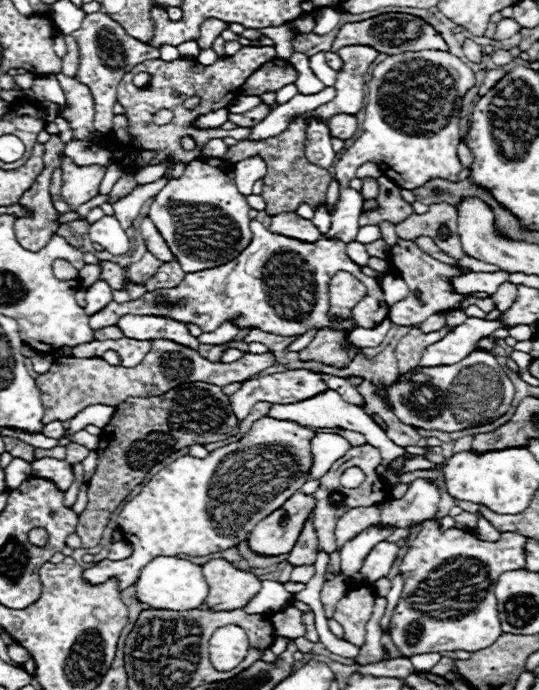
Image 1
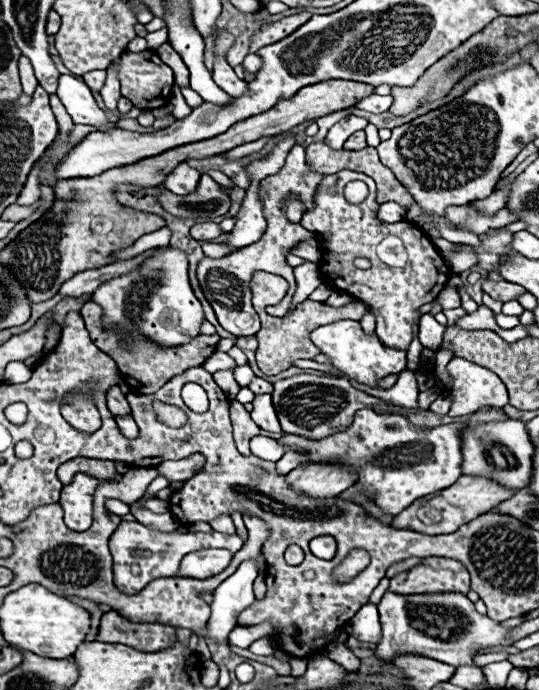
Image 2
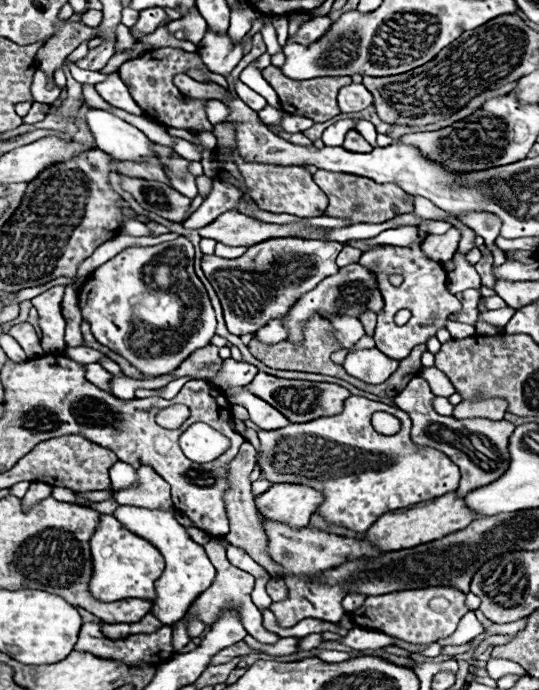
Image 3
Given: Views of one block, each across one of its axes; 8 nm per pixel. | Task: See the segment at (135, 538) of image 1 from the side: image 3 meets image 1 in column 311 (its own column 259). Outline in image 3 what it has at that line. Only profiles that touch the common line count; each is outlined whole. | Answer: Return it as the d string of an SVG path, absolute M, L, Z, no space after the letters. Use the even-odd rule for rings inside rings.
M362 396L346 398L340 414L320 416L312 422L290 424L280 430L258 430L258 438L260 438L258 466L262 470L262 478L270 480L272 484L278 484L278 482L302 484L302 486L310 486L310 488L322 492L324 502L318 506L316 514L320 514L330 524L338 524L338 526L344 526L354 532L364 532L384 512L454 492L458 486L458 480L460 480L460 472L448 460L448 456L440 454L438 450L416 448L412 444L408 414L404 414L396 406L372 402ZM374 412L390 412L392 416L396 416L402 422L400 432L396 432L392 436L378 434L370 422Z

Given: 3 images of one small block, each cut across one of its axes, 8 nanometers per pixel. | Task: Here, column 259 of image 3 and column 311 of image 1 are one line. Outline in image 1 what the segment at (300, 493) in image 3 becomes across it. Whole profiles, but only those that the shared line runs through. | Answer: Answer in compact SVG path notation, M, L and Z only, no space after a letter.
M296 492L280 510L274 510L268 518L254 526L248 536L248 546L262 556L288 554L294 548L314 504L316 500L312 496Z

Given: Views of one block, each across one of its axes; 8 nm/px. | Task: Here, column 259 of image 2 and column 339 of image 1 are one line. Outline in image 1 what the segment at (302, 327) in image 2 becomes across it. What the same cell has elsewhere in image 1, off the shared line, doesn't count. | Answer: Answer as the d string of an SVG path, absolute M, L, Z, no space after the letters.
M324 328L324 330L316 332L314 340L304 350L300 350L300 358L318 360L318 362L334 364L334 366L344 366L344 364L348 364L348 360L352 356L358 354L358 348L354 348L354 346L350 346L350 350L344 350L340 346L340 342L346 340L346 336L348 336L348 332Z

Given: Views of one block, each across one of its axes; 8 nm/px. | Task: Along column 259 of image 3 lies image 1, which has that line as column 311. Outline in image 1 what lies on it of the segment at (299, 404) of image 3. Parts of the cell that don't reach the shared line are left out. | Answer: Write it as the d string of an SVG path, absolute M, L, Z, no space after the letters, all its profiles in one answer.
M286 370L244 380L242 388L230 396L230 402L236 416L244 420L256 402L300 402L300 398L312 398L312 394L320 394L324 390L326 384L318 374L308 370Z

